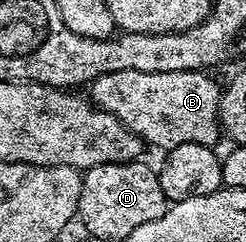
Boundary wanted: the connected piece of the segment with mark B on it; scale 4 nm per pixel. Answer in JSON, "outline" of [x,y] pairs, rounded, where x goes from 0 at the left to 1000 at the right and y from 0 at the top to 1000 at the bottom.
{"outline":[[[488,289],[443,298],[362,335],[358,397],[394,442],[476,479],[480,500],[520,537],[537,537],[598,599],[630,595],[654,620],[687,620],[720,595],[882,599],[894,566],[886,430],[894,417],[894,347],[833,293],[813,298],[638,298],[585,306],[585,289]]]}

